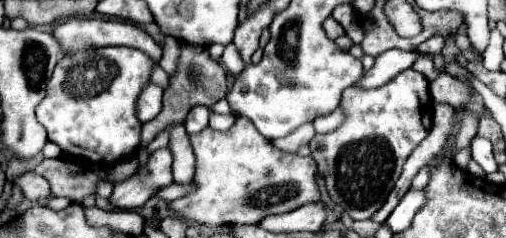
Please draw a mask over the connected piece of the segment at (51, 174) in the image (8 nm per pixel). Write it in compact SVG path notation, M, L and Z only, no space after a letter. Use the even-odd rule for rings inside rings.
M42 160L32 172L44 176L50 182L54 196L66 196L72 202L82 202L84 196L94 196L96 174L92 174L86 166L58 160Z

